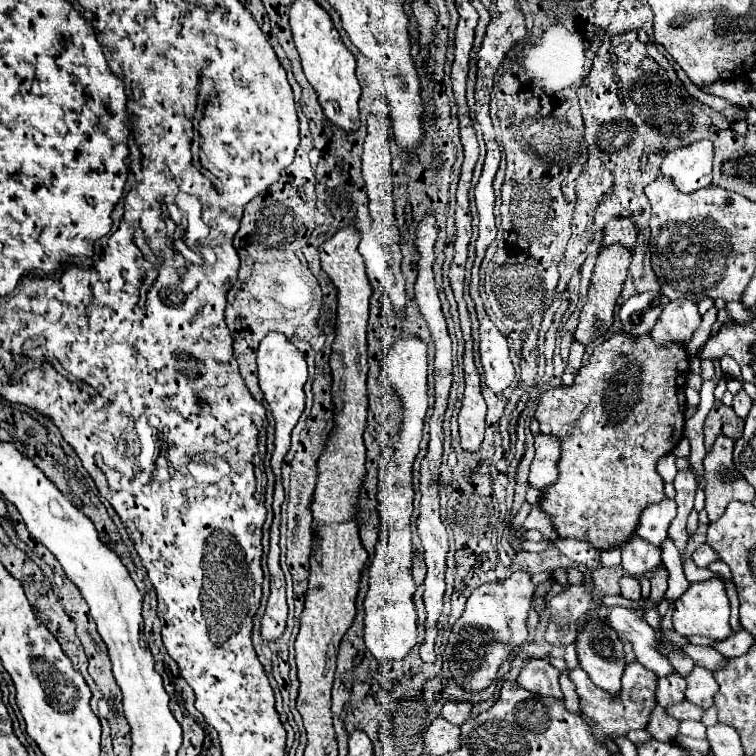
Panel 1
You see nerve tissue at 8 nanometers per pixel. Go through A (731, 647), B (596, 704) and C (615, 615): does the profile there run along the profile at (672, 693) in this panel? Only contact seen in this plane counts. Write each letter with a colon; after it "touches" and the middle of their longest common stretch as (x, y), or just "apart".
A: apart
B: touches (655, 691)
C: touches (666, 675)

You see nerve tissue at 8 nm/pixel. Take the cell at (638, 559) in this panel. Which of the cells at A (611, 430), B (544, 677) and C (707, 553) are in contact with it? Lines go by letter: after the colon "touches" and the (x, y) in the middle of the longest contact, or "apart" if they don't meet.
A: touches (625, 540)
B: apart
C: apart

